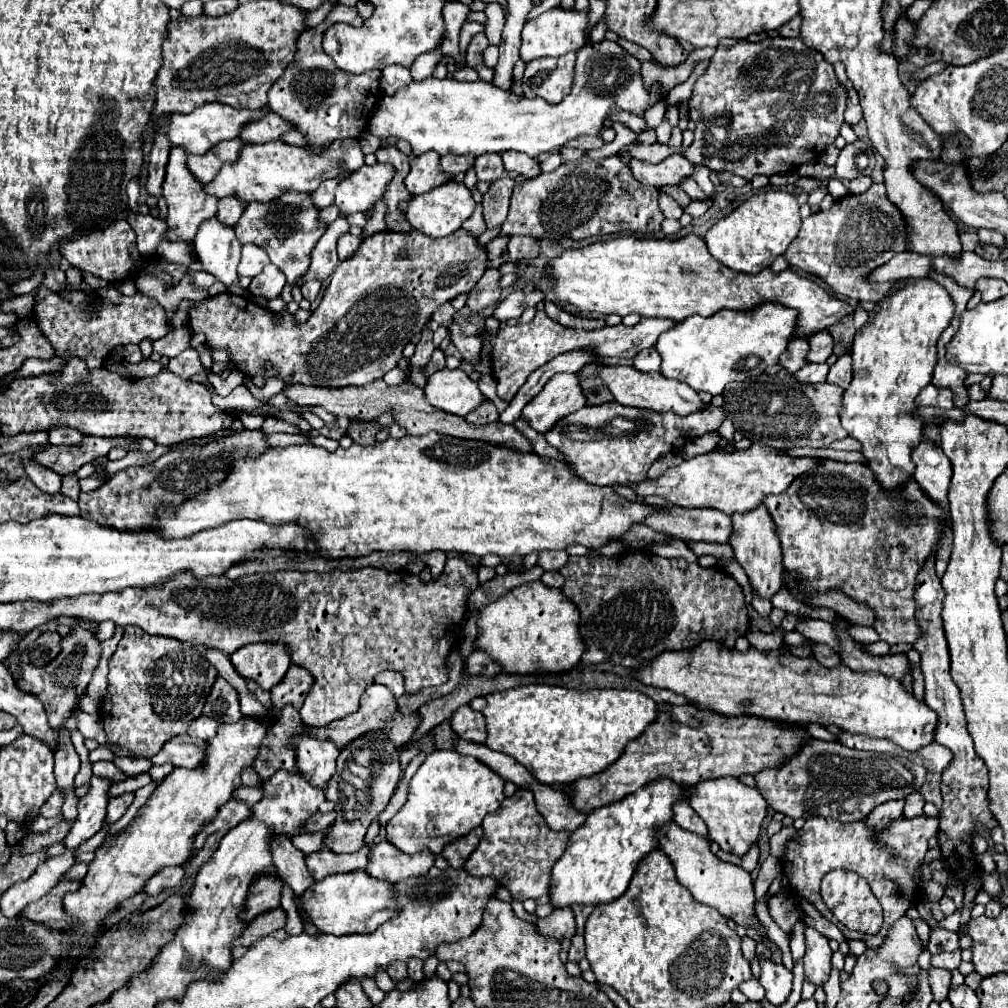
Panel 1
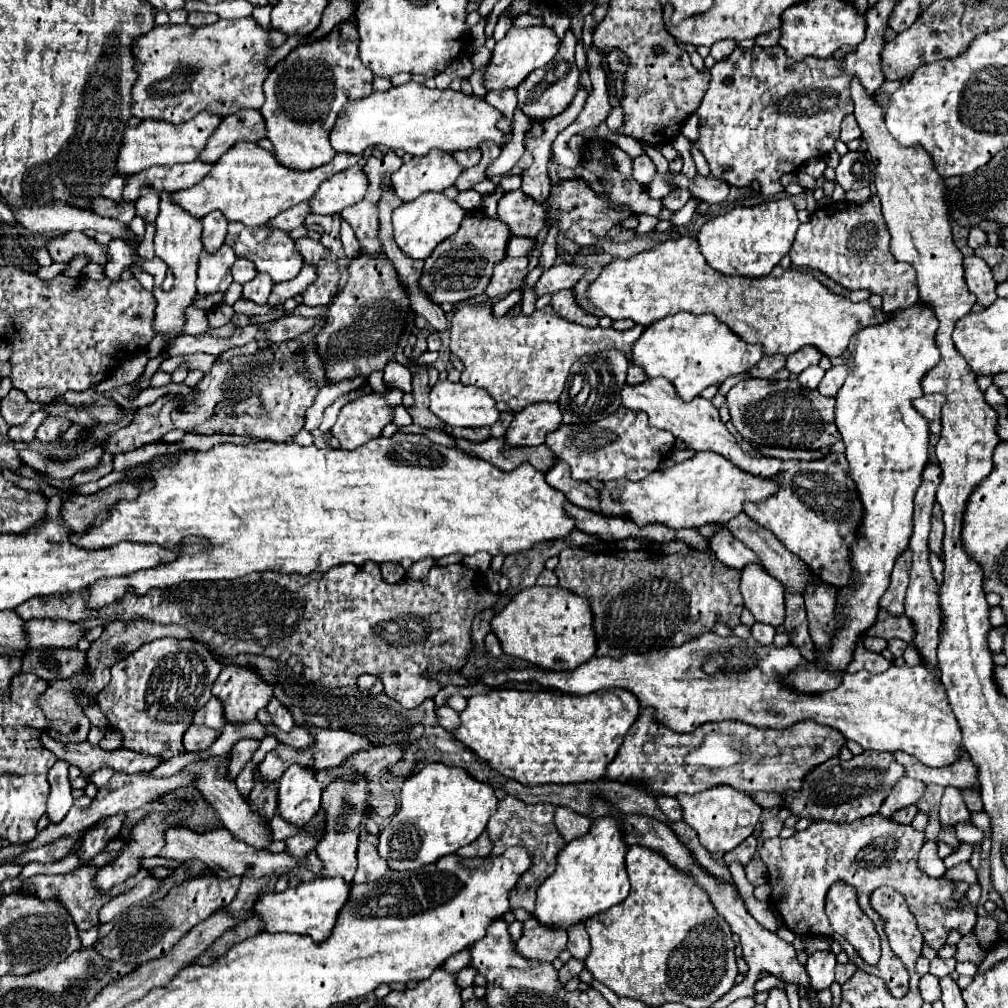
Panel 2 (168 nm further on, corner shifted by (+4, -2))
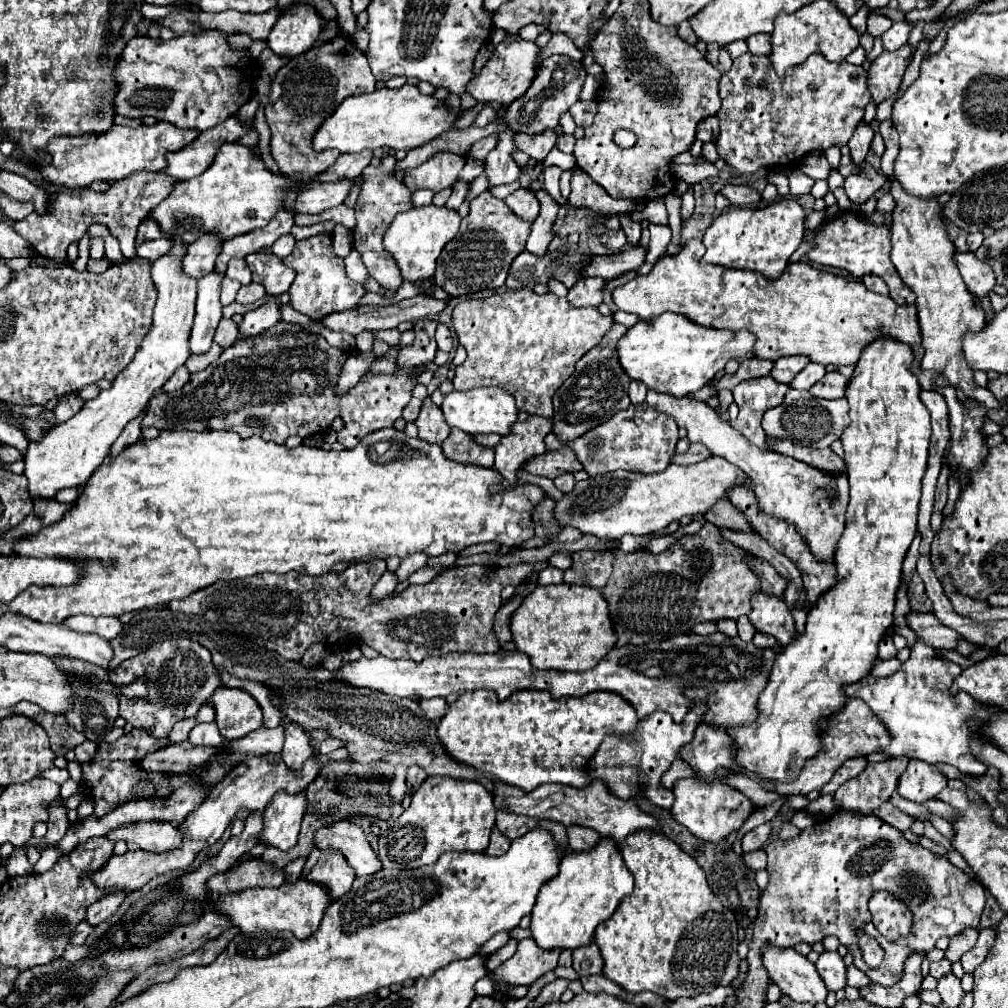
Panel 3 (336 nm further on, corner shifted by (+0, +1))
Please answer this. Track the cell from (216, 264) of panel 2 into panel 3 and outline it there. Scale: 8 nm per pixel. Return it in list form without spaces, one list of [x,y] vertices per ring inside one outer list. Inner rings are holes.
[[[213,270],[205,278],[199,280],[197,314],[195,314],[195,324],[191,330],[191,352],[193,354],[207,352],[213,342],[213,334],[221,320],[221,308],[223,308],[219,302],[223,278],[225,274]]]

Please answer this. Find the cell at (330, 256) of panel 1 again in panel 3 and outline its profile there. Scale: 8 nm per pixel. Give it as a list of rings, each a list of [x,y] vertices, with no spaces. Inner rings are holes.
[[[277,298],[267,300],[259,308],[245,314],[239,324],[239,332],[245,336],[257,336],[281,320],[281,302]]]

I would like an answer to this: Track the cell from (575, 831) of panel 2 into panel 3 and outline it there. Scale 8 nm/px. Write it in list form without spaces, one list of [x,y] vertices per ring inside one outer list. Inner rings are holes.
[[[569,826],[567,836],[569,836],[569,848],[573,852],[591,850],[599,840],[599,834],[595,830],[585,828],[585,826]]]

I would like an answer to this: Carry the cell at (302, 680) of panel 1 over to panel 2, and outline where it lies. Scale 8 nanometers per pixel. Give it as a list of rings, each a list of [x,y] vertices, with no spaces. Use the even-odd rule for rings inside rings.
[[[269,701],[267,705],[267,713],[271,715],[273,719],[273,725],[279,727],[281,731],[289,733],[295,725],[293,725],[293,717],[289,717],[289,711],[279,703],[279,701]]]

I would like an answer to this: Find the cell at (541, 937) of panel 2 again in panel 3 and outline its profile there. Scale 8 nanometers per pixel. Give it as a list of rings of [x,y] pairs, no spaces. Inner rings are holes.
[[[531,938],[521,940],[517,952],[505,964],[501,964],[493,976],[505,984],[529,986],[557,966],[559,954],[561,950],[541,950]]]

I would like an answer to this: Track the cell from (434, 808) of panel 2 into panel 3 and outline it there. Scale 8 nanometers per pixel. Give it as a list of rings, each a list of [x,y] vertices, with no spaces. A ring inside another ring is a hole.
[[[443,778],[435,784],[435,780],[425,780],[415,792],[409,808],[379,836],[379,858],[383,862],[383,868],[397,868],[397,870],[419,868],[437,862],[437,858],[449,850],[483,852],[485,846],[489,844],[489,834],[495,824],[495,812],[497,810],[493,804],[493,794],[479,782]]]

